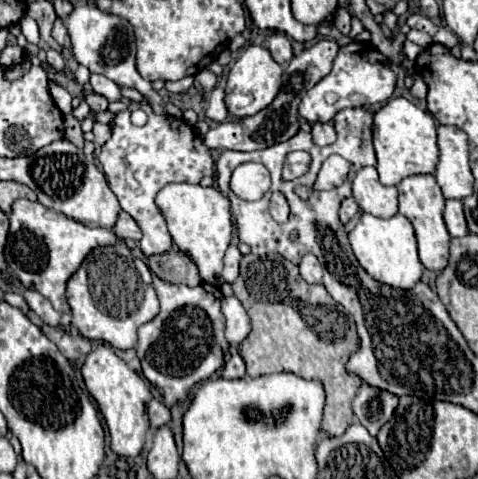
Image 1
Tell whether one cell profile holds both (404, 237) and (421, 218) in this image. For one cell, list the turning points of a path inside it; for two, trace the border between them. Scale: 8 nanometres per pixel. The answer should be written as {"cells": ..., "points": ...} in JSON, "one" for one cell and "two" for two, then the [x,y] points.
{"cells":"two","points":[[399,213],[408,218],[412,223],[417,240],[419,259],[424,265],[426,272]]}

